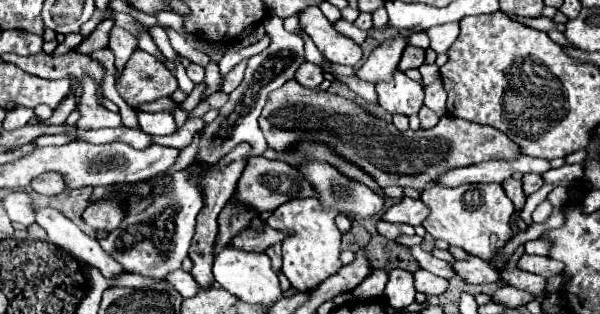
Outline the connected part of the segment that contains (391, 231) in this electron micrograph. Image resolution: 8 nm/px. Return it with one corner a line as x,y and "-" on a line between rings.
379,221
377,225
375,225
375,229
377,229
377,233
379,235
383,235
383,237
387,237
387,239
395,239
395,237
399,237
399,235
415,235
415,231
413,231
413,227
411,225
403,225
403,223
385,223
385,221

